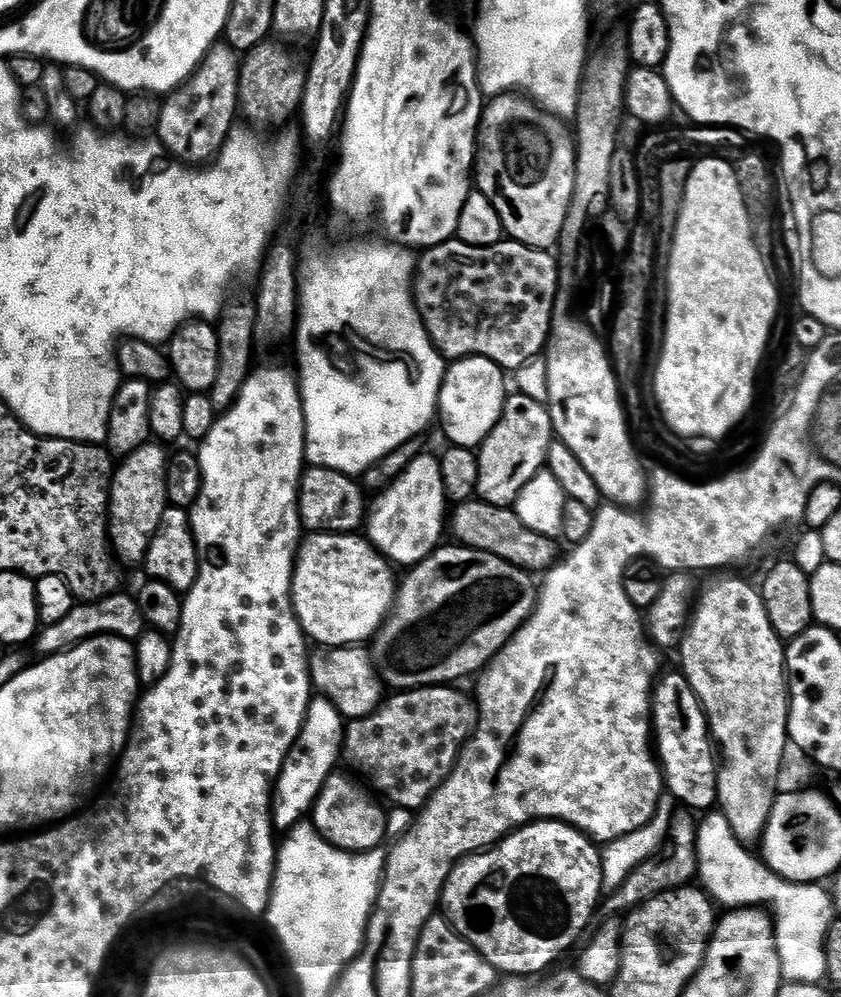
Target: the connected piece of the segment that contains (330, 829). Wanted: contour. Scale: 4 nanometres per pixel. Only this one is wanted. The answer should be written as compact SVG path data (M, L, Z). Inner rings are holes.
M333 772L322 786L316 807L310 813L311 823L320 831L323 840L335 848L341 848L343 852L371 852L372 849L381 847L385 843L384 836L389 835L388 812L363 783L355 784L350 777L343 776L342 772Z

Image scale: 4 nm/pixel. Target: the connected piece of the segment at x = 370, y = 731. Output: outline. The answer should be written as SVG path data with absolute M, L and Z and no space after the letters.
M425 686L397 691L393 700L387 699L369 716L347 725L343 759L349 760L381 797L389 796L395 807L423 808L444 785L460 751L475 732L478 719L475 699L456 688L459 687Z

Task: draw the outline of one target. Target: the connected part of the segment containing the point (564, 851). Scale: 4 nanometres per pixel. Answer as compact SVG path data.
M538 820L530 824L524 825L523 828L507 835L504 837L503 840L500 841L499 844L481 852L481 853L473 853L471 856L465 856L463 860L460 861L459 864L456 865L454 871L448 875L448 880L444 884L444 891L442 893L442 908L443 911L446 913L448 921L452 923L452 927L455 928L458 935L462 938L466 938L471 942L475 948L483 954L483 956L492 963L492 965L496 968L499 973L503 975L511 975L511 976L538 976L542 973L545 973L550 967L553 967L553 964L564 952L568 951L580 938L587 933L587 926L588 923L592 920L592 915L595 914L596 908L598 912L598 905L601 903L602 900L602 893L604 892L604 879L602 878L602 866L600 865L600 853L601 849L597 847L595 843L589 837L585 836L584 833L578 831L576 828L573 828L571 824L564 824L560 820Z

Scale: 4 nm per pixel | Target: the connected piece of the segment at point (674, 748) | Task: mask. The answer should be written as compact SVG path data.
M665 671L657 679L652 694L652 727L654 748L666 777L666 788L673 801L680 800L685 809L712 810L717 807L718 756L708 727L704 707L694 694L683 671Z

